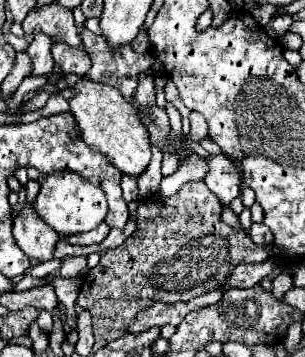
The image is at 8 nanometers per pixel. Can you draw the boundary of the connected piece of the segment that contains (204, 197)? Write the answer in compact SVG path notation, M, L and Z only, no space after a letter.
M203 181L184 184L178 194L170 198L152 196L142 200L137 210L138 224L134 236L122 246L102 252L98 266L88 270L76 304L80 308L90 308L102 298L148 298L160 302L192 300L220 288L236 264L264 262L268 258L266 248L254 244L244 230L226 226L220 220L222 206L216 204L216 194Z

